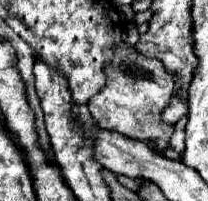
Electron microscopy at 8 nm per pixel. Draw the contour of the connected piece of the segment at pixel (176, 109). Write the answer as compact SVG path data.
M175 93L175 97L171 99L171 103L169 103L169 105L165 107L165 111L163 111L163 119L165 119L167 123L177 123L181 117L187 115L187 111L189 111L187 103L183 103L183 101L179 99L179 93Z

